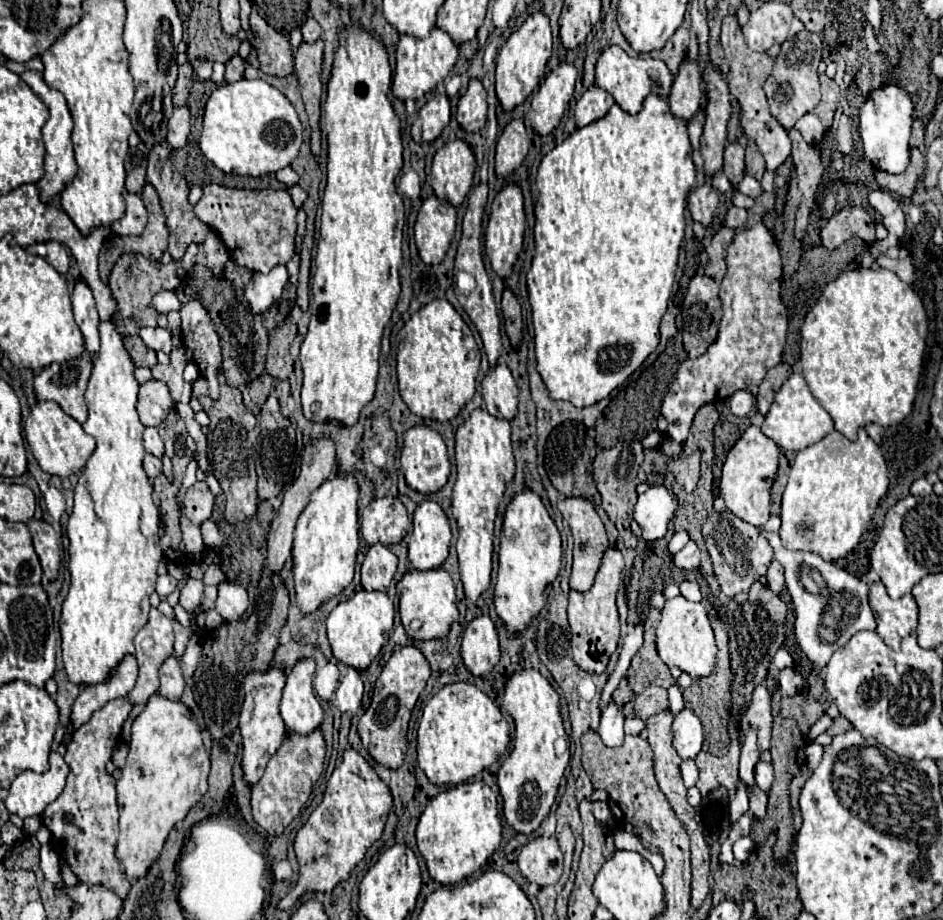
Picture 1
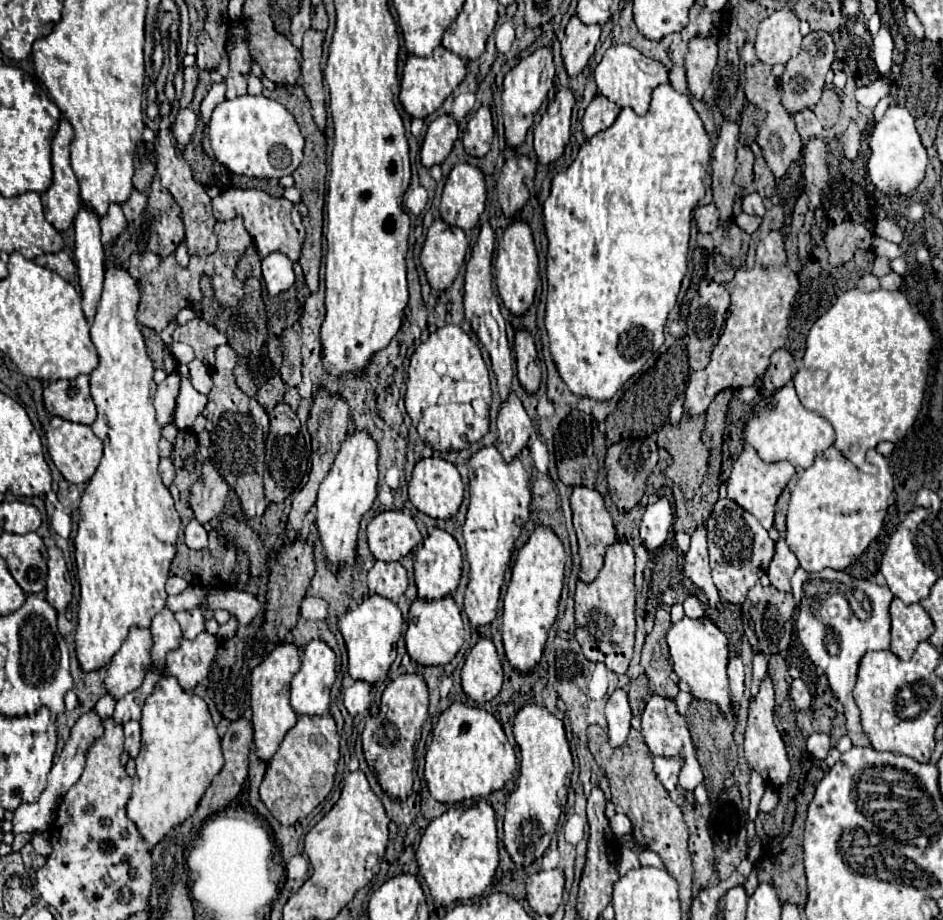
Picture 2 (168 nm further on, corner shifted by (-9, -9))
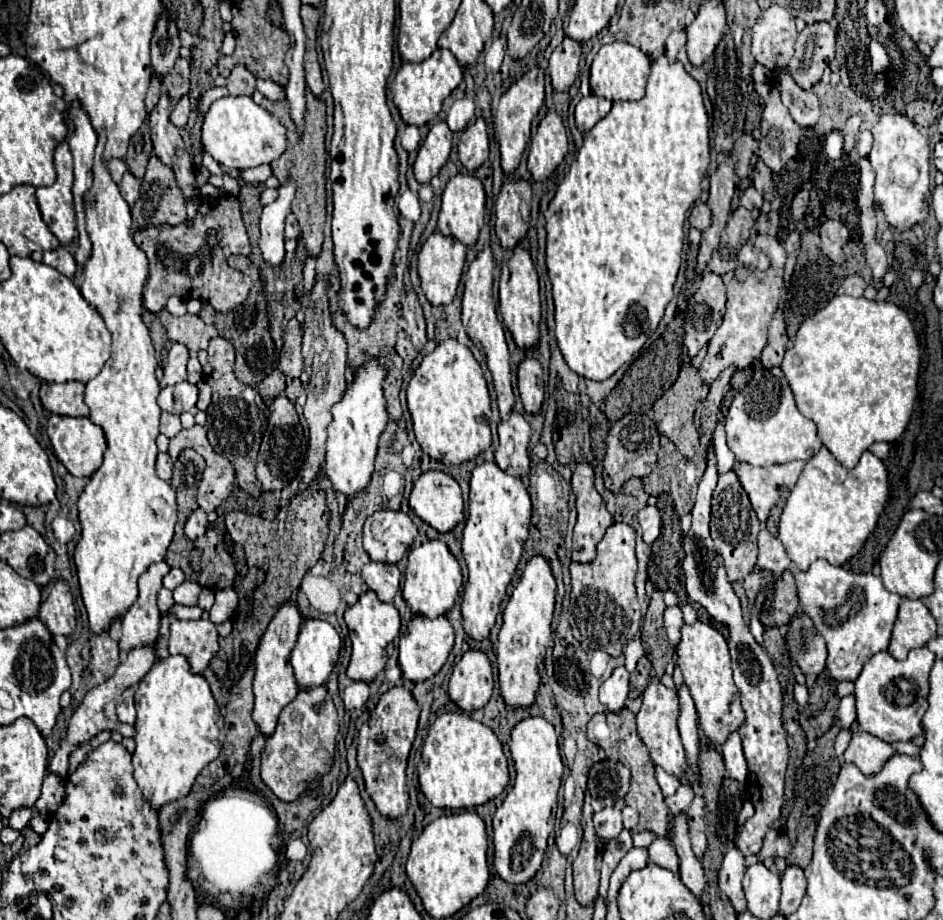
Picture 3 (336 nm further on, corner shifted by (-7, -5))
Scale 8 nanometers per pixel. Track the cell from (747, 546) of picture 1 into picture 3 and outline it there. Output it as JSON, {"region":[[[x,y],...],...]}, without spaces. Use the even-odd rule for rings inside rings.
{"region":[[[732,471],[722,473],[718,479],[718,485],[714,489],[712,497],[712,521],[710,521],[710,533],[716,545],[716,551],[724,557],[724,567],[728,573],[730,581],[744,579],[752,567],[756,565],[756,555],[758,555],[758,517],[750,505],[750,499],[744,491],[744,487],[738,481],[738,475]]]}

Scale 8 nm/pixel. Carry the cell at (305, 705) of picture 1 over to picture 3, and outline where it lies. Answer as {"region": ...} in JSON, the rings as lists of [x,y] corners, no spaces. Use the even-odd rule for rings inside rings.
{"region":[[[304,619],[290,663],[300,689],[324,685],[340,653],[340,635],[322,619]]]}

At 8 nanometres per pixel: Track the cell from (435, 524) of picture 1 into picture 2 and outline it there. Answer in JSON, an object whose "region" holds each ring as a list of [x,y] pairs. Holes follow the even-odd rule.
{"region":[[[434,527],[422,543],[422,551],[414,551],[414,575],[420,599],[438,599],[452,595],[460,583],[462,575],[462,553],[456,539],[444,529]]]}

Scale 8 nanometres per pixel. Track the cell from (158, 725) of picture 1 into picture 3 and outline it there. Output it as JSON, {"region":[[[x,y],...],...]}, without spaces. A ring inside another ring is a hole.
{"region":[[[184,655],[158,659],[138,683],[134,701],[138,711],[136,751],[132,755],[134,779],[144,799],[160,809],[168,801],[186,797],[196,775],[220,755],[226,737],[224,719],[208,681],[204,675],[190,671],[190,663]]]}

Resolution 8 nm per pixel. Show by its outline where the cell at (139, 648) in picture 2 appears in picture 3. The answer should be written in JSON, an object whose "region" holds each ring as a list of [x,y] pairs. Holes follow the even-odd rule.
{"region":[[[166,561],[154,563],[146,575],[140,577],[140,595],[128,613],[122,617],[122,637],[120,649],[134,649],[142,645],[152,645],[158,639],[160,611],[156,605],[156,595],[162,589],[162,577],[170,571]]]}

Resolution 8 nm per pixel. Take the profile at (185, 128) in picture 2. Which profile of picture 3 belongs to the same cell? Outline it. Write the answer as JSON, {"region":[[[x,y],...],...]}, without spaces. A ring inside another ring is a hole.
{"region":[[[184,95],[184,97],[176,103],[170,119],[172,119],[172,123],[174,123],[176,127],[182,129],[182,127],[186,125],[186,121],[188,121],[188,115],[190,115],[190,103],[188,103],[188,95]]]}

